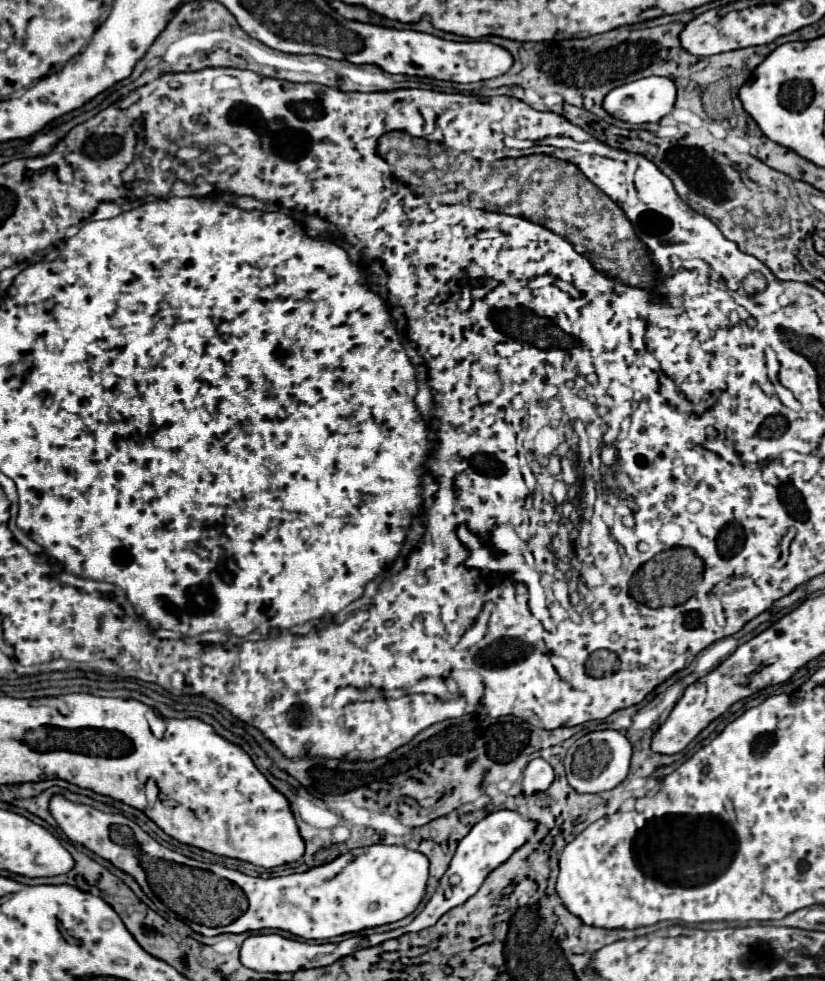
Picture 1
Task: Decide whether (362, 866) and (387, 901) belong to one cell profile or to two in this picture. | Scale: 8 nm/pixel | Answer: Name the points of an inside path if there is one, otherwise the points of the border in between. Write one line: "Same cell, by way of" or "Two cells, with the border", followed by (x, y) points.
Same cell, by way of (376, 884)

